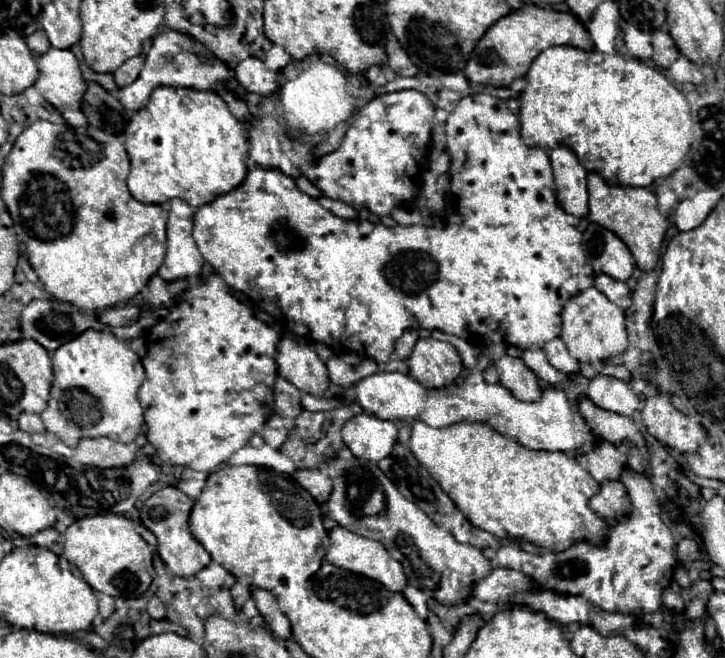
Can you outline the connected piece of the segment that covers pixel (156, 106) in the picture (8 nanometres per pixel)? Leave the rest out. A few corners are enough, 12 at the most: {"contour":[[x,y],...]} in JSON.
{"contour":[[154,89],[132,115],[126,187],[196,209],[248,171],[216,91]]}

